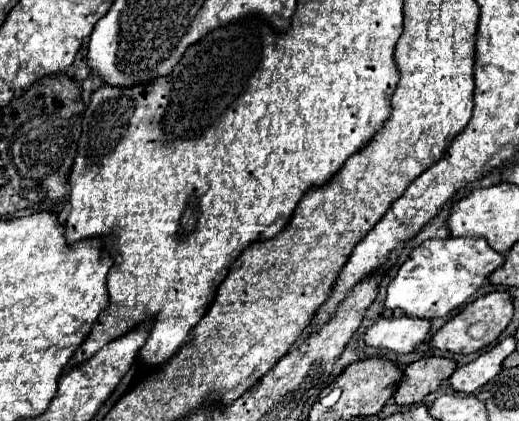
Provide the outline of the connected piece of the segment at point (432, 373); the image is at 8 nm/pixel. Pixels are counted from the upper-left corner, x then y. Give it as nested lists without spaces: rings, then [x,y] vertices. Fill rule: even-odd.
[[[422,357],[404,369],[404,379],[394,393],[398,405],[420,403],[428,393],[436,391],[442,381],[456,371],[456,361],[446,357]]]

